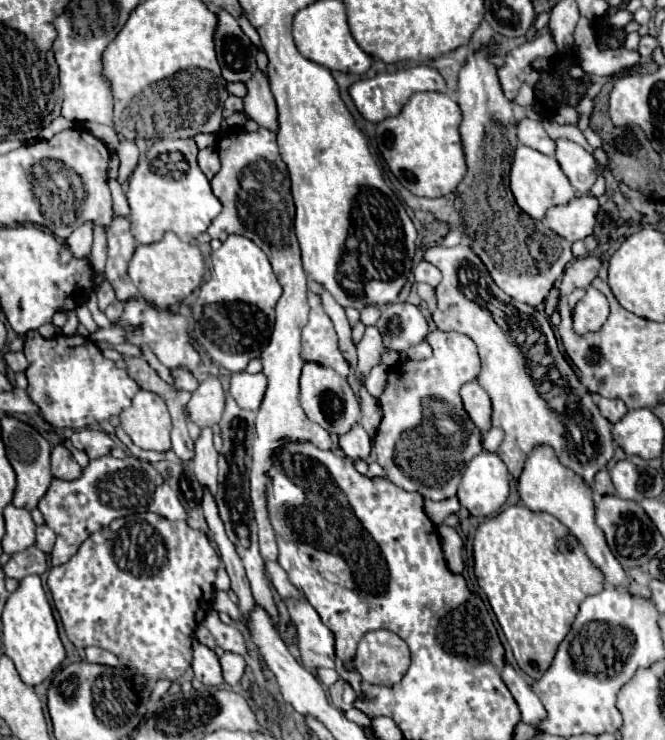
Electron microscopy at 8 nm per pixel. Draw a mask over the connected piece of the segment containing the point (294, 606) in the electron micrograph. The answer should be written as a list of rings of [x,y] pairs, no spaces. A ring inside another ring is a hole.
[[[287,598],[285,604],[297,628],[301,664],[305,668],[333,668],[335,640],[331,630],[321,622],[315,608],[305,598]]]

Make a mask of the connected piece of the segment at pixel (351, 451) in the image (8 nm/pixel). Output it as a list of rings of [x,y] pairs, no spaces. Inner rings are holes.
[[[355,424],[349,432],[339,436],[339,446],[345,452],[345,456],[357,460],[363,458],[367,460],[371,456],[371,438],[369,434],[363,430],[361,424]]]

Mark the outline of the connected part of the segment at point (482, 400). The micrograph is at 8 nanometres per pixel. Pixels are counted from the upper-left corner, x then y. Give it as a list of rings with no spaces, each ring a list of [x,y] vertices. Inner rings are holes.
[[[469,382],[461,388],[461,398],[463,398],[463,406],[465,406],[469,418],[475,422],[475,426],[481,432],[487,432],[491,428],[491,400],[489,400],[489,394],[477,382]]]

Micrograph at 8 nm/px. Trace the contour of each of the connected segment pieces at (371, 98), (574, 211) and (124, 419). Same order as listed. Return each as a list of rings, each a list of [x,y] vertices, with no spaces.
[[[413,66],[413,68],[403,68],[403,70],[397,70],[393,74],[377,74],[375,78],[369,78],[369,80],[359,80],[351,86],[349,94],[351,98],[355,100],[355,106],[357,110],[361,112],[361,116],[369,122],[381,122],[385,118],[391,118],[391,116],[397,116],[403,106],[407,104],[407,100],[415,94],[415,92],[447,92],[447,84],[443,80],[443,76],[435,70],[435,68],[429,68],[429,66]]]
[[[579,196],[565,206],[551,208],[545,216],[545,222],[553,232],[563,236],[565,240],[577,242],[593,234],[597,210],[599,202],[595,196]]]
[[[139,390],[133,404],[119,414],[119,420],[135,446],[155,452],[171,448],[171,416],[157,394]]]

